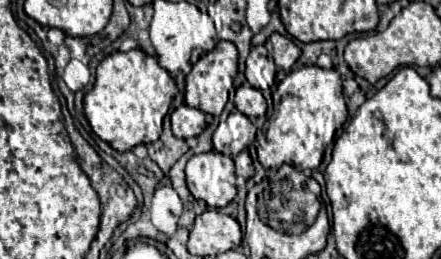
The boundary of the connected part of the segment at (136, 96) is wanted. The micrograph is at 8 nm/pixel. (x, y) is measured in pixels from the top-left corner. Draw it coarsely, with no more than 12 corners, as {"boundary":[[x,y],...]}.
{"boundary":[[140,48],[96,68],[84,114],[126,152],[162,134],[178,92]]}

